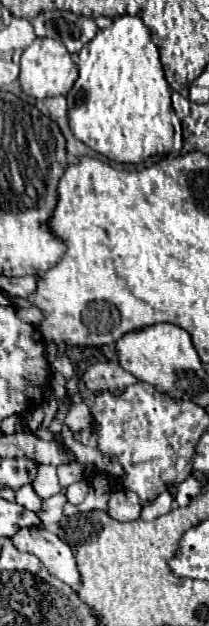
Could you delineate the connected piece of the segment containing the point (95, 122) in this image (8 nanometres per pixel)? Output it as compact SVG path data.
M118 16L114 18L112 26L98 30L96 38L80 50L78 70L80 76L68 92L68 118L74 136L88 148L120 164L141 164L152 156L166 156L182 149L181 120L170 102L172 88L164 78L158 48L150 40L150 30L138 16Z

